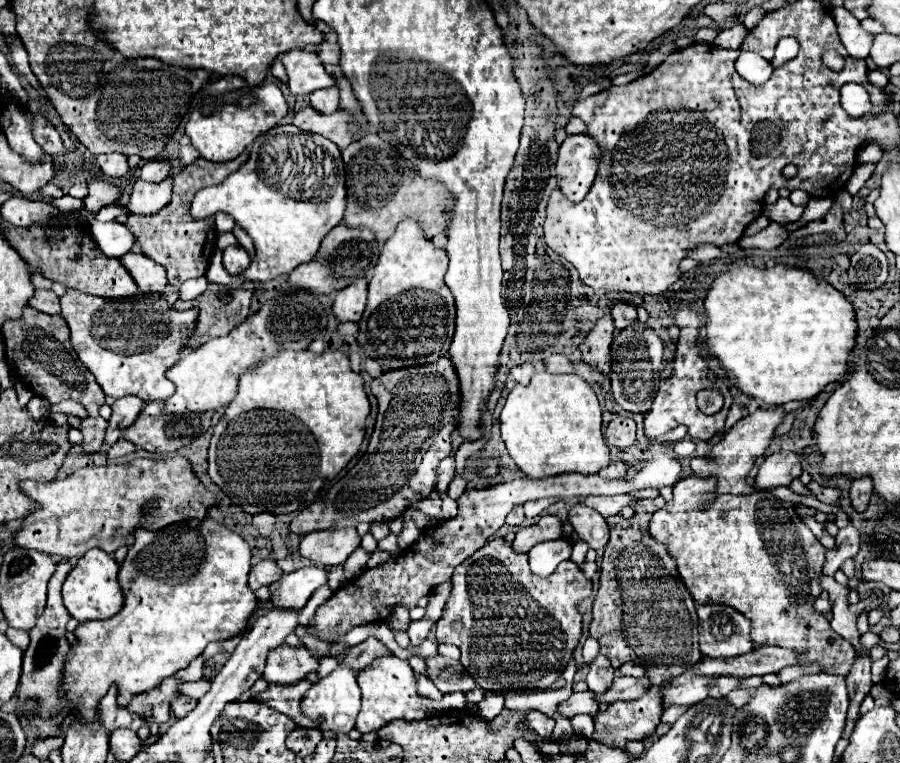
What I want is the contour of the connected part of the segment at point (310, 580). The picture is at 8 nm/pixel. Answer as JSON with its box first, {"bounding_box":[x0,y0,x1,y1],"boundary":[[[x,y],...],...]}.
{"bounding_box":[272,565,328,609],"boundary":[[[310,565],[292,573],[284,573],[280,581],[272,583],[272,605],[284,609],[302,609],[310,595],[328,583],[324,567]]]}

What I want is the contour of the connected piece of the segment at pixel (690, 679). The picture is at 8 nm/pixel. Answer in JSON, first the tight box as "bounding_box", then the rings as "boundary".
{"bounding_box":[662,669,718,707],"boundary":[[[692,669],[676,679],[672,679],[668,685],[662,687],[662,699],[664,699],[664,707],[670,705],[686,705],[690,707],[692,703],[700,703],[702,699],[708,697],[714,681],[718,677],[704,677],[704,675],[696,675]]]}

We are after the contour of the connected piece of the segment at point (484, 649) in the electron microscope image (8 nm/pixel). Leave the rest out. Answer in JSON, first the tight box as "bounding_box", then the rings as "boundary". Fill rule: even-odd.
{"bounding_box":[436,537,592,691],"boundary":[[[492,537],[484,547],[470,555],[452,575],[452,593],[446,601],[444,613],[436,623],[436,641],[454,643],[460,647],[460,663],[476,679],[484,691],[520,691],[520,689],[548,689],[564,671],[582,637],[580,603],[592,593],[592,583],[584,577],[574,561],[562,561],[548,579],[540,579],[528,569],[526,555],[512,551],[504,537]],[[462,621],[462,633],[456,633],[450,623]]]}

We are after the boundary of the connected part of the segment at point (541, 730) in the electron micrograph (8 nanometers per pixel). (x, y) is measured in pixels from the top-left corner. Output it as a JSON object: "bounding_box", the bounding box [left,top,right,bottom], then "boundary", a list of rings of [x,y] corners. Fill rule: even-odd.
{"bounding_box":[527,709,554,738],"boundary":[[[532,709],[528,712],[527,721],[531,728],[542,737],[550,738],[554,729],[554,720]]]}

